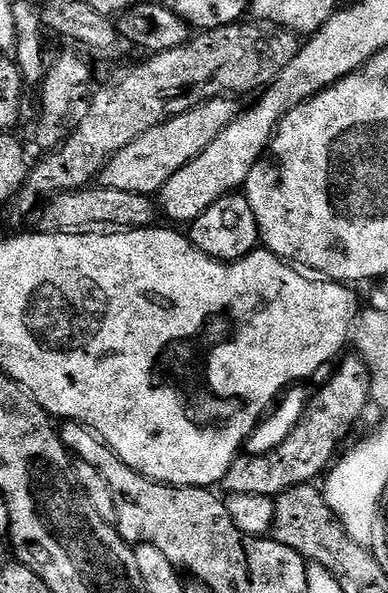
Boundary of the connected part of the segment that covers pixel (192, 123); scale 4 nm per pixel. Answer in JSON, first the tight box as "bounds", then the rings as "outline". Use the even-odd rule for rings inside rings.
{"bounds":[98,98,242,196],"outline":[[[232,98],[205,100],[181,116],[173,116],[157,128],[146,130],[146,134],[130,142],[126,150],[110,158],[110,162],[98,177],[99,187],[126,190],[143,196],[159,193],[160,189],[166,186],[166,182],[170,182],[170,178],[174,178],[174,174],[182,170],[182,166],[198,158],[198,154],[202,154],[202,150],[206,150],[206,146],[210,146],[210,142],[214,142],[214,138],[218,138],[218,134],[222,134],[222,130],[226,130],[226,126],[236,120],[242,108],[235,103],[239,104]]]}

